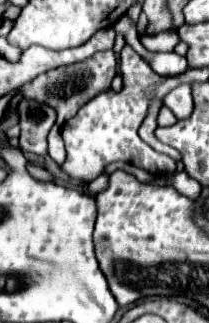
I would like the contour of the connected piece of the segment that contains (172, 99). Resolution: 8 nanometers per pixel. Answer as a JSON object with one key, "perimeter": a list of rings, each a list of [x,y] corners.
{"perimeter":[[[181,85],[181,87],[173,89],[173,91],[165,97],[165,105],[175,113],[177,119],[187,119],[187,117],[193,113],[191,87],[189,87],[189,85]]]}

